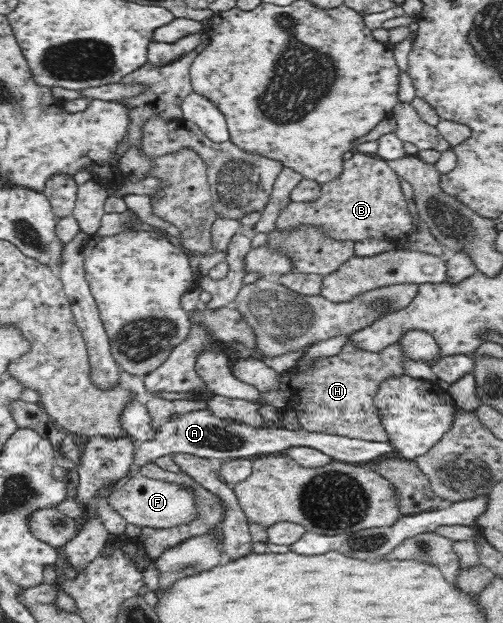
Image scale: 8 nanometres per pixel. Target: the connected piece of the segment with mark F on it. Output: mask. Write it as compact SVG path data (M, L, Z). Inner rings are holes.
M140 474L128 480L107 498L107 505L134 526L168 528L190 522L197 517L191 490Z

